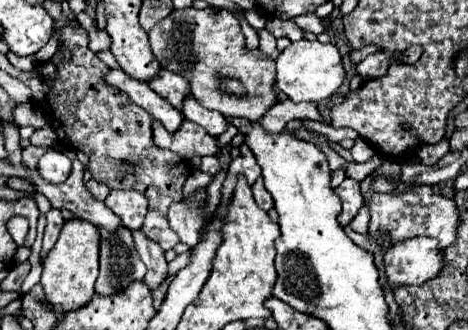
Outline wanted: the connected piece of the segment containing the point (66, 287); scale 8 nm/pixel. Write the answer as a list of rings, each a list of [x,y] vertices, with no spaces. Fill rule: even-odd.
[[[80,218],[64,222],[54,248],[46,254],[44,260],[44,272],[40,282],[44,286],[46,300],[64,312],[88,304],[90,296],[94,294],[94,284],[98,278],[98,254],[100,254],[100,232],[98,228],[94,228],[94,224]]]

